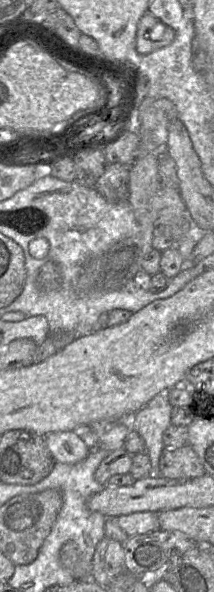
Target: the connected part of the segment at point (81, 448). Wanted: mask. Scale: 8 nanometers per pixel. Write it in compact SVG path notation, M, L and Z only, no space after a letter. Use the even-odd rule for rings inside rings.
M75 431L50 433L45 436L45 441L56 462L76 464L90 452L85 441Z

